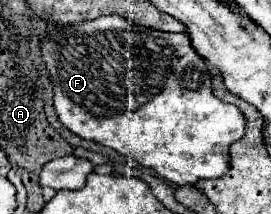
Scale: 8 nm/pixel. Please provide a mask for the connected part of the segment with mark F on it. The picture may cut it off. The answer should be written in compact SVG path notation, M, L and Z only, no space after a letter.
M100 16L76 26L54 28L42 42L42 58L56 86L54 108L58 120L70 132L114 148L178 186L196 184L202 178L220 178L228 172L228 152L244 136L246 118L234 104L226 104L212 94L212 74L202 56L194 52L190 36L150 30L130 24L122 16Z

